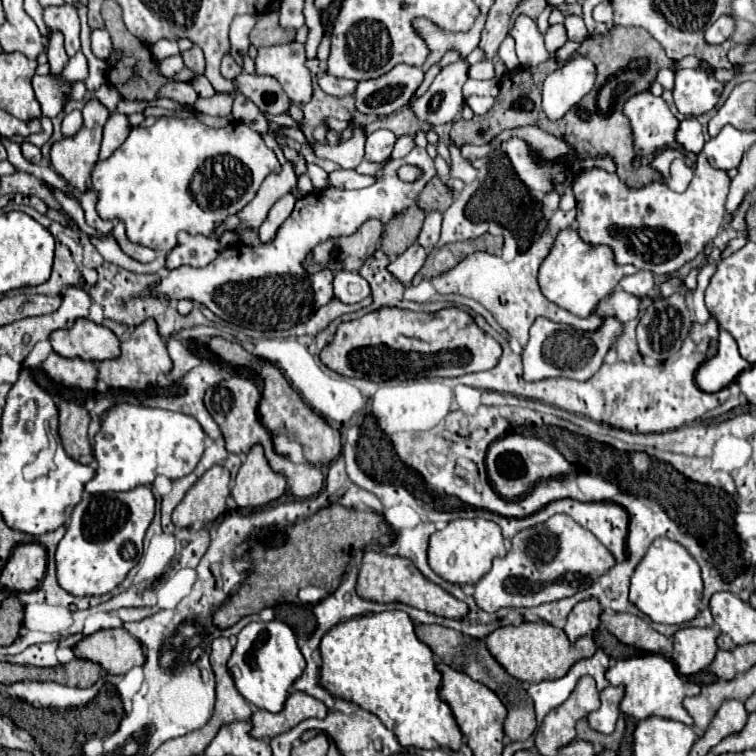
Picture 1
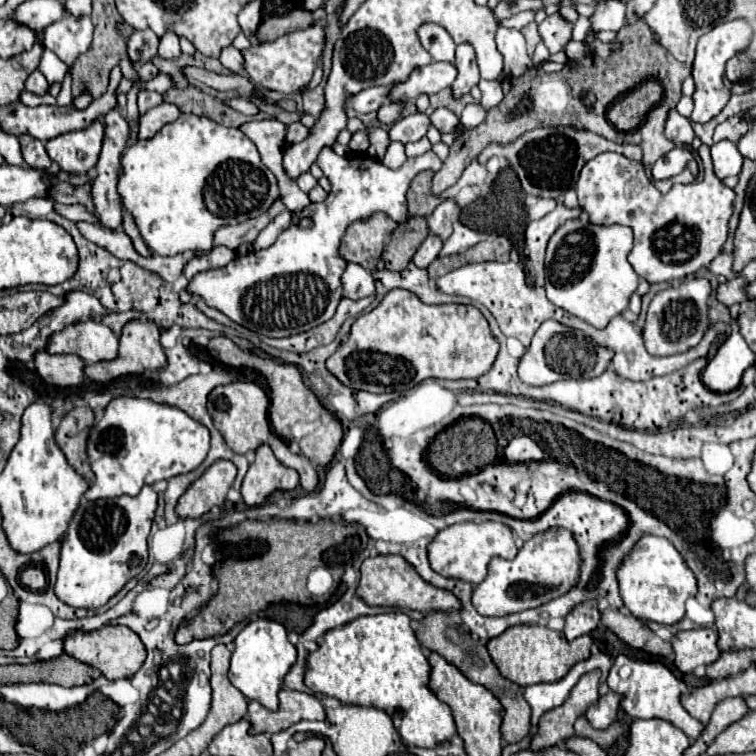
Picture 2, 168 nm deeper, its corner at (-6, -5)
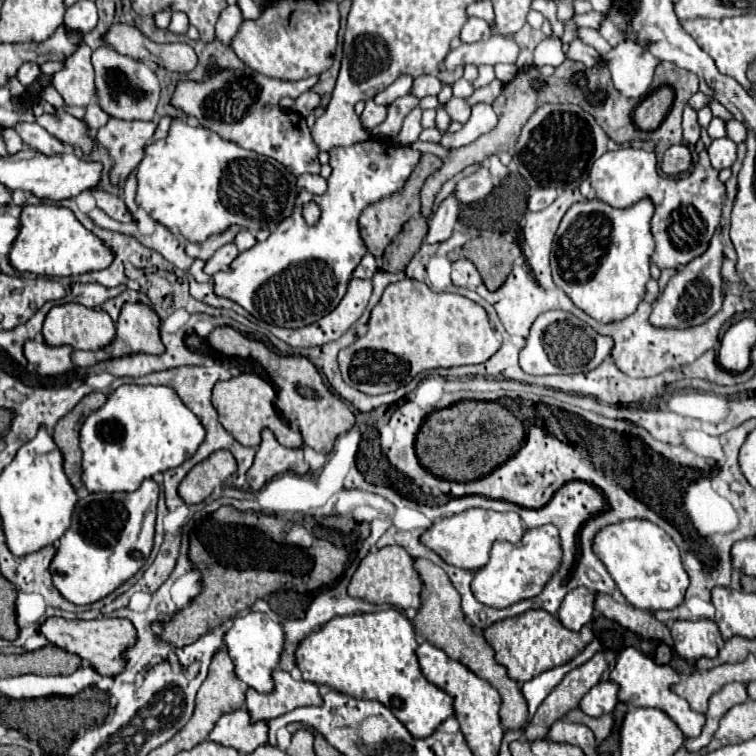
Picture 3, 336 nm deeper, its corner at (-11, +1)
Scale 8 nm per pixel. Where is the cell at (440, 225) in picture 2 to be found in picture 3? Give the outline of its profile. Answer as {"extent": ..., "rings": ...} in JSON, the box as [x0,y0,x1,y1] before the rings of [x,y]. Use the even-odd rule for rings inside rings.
{"extent":[453,166,493,206],"rings":[[[481,166],[481,170],[477,170],[475,174],[457,182],[453,196],[457,198],[457,202],[461,206],[465,206],[465,204],[471,204],[471,202],[487,196],[491,190],[493,190],[493,182],[491,182],[489,170],[485,166]]]}

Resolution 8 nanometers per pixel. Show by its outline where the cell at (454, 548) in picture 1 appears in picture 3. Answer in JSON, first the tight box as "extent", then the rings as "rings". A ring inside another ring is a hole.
{"extent":[421,508,523,570],"rings":[[[471,508],[451,518],[443,518],[435,522],[423,536],[421,542],[437,552],[447,564],[465,568],[465,570],[479,570],[489,560],[489,550],[495,540],[509,540],[517,544],[523,536],[523,524],[515,512],[493,512],[483,508]]]}

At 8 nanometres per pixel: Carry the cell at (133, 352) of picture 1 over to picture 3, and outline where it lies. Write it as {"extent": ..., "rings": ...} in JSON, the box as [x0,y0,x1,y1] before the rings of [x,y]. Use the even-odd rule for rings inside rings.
{"extent":[71,304,165,368],"rings":[[[125,304],[123,310],[121,310],[119,320],[115,324],[115,328],[117,328],[115,340],[107,348],[97,350],[97,352],[93,352],[93,350],[75,350],[71,354],[73,364],[79,366],[79,368],[85,368],[85,366],[95,366],[97,362],[103,362],[103,360],[123,358],[123,356],[131,356],[131,354],[163,354],[165,346],[163,346],[161,336],[159,336],[159,326],[161,326],[159,316],[147,304]]]}

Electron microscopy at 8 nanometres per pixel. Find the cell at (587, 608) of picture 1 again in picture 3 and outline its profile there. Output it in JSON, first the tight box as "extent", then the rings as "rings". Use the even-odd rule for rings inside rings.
{"extent":[559,586,595,632],"rings":[[[583,586],[575,588],[565,596],[559,608],[559,620],[565,628],[579,632],[585,624],[591,622],[595,610],[593,606],[595,606],[595,596]]]}

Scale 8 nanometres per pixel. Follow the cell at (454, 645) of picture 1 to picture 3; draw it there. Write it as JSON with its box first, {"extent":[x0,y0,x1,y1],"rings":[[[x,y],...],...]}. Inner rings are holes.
{"extent":[413,560,529,730],"rings":[[[415,560],[415,568],[417,568],[417,572],[419,572],[419,576],[425,584],[425,588],[421,592],[421,598],[423,598],[421,608],[419,608],[417,616],[413,618],[415,634],[419,638],[431,642],[433,646],[441,648],[447,656],[451,656],[453,660],[459,660],[471,672],[475,672],[479,678],[483,678],[491,686],[495,686],[501,694],[501,700],[503,700],[503,704],[501,704],[501,726],[505,730],[521,730],[527,722],[527,716],[529,716],[527,700],[525,700],[519,684],[507,676],[507,670],[501,664],[497,664],[495,652],[487,644],[483,634],[477,634],[473,630],[473,626],[465,622],[465,616],[461,612],[461,596],[453,588],[449,576],[443,572],[443,568],[435,566],[429,560]]]}

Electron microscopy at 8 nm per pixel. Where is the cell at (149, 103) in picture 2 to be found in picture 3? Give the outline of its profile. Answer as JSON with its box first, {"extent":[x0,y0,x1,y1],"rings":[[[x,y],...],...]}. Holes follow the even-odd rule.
{"extent":[93,46,159,120],"rings":[[[101,46],[93,52],[93,68],[95,68],[95,88],[101,108],[113,116],[123,120],[153,120],[155,108],[159,102],[159,82],[157,76],[149,70],[149,64],[141,60],[133,60],[115,52],[111,46]]]}

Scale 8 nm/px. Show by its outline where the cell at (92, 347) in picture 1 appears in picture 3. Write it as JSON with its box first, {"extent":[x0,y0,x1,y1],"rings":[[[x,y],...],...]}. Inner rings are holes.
{"extent":[43,304,115,350],"rings":[[[59,304],[49,310],[43,324],[43,336],[49,346],[69,344],[75,350],[101,350],[113,342],[115,324],[103,310],[91,310],[81,304]]]}

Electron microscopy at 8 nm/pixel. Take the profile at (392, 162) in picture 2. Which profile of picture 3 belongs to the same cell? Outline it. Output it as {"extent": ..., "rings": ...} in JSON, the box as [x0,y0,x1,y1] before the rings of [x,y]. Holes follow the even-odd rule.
{"extent":[393,108,421,146],"rings":[[[415,108],[407,114],[407,118],[403,120],[403,126],[399,130],[399,134],[393,138],[393,142],[397,146],[411,146],[413,142],[417,142],[419,132],[421,132],[421,110]]]}

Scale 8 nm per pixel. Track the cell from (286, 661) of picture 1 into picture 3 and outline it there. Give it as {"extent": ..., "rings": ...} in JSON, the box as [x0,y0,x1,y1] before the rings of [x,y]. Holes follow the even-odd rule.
{"extent":[225,612,285,694],"rings":[[[247,612],[237,616],[233,626],[225,632],[225,646],[233,658],[235,674],[241,682],[255,688],[257,692],[267,694],[273,690],[273,672],[279,666],[281,654],[285,650],[285,632],[279,622],[261,612]]]}

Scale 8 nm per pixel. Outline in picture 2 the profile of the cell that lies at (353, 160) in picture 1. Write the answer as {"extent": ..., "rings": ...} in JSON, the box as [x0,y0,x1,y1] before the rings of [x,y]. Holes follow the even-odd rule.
{"extent":[378,102,404,124],"rings":[[[388,102],[378,110],[378,120],[382,124],[392,124],[392,122],[396,122],[400,118],[402,110],[404,110],[404,106],[400,102]]]}

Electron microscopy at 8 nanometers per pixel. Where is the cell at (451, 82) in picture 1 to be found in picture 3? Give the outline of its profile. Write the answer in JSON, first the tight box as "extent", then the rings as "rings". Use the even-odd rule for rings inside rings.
{"extent":[461,18,491,42],"rings":[[[469,18],[461,30],[461,42],[479,42],[489,38],[491,38],[491,28],[481,18]]]}

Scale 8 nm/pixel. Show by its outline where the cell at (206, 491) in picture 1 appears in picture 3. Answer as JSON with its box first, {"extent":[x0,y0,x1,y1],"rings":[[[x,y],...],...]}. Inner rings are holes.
{"extent":[179,450,237,504],"rings":[[[229,450],[213,452],[207,460],[197,464],[179,484],[179,496],[185,504],[203,502],[217,486],[223,486],[229,476],[237,472],[237,462]]]}

